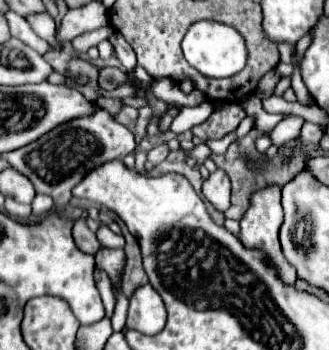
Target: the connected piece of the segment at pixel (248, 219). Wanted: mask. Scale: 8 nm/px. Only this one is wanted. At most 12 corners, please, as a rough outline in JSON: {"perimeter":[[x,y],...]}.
{"perimeter":[[280,188],[260,190],[240,220],[238,240],[262,250],[284,284],[296,282],[278,230]]}

